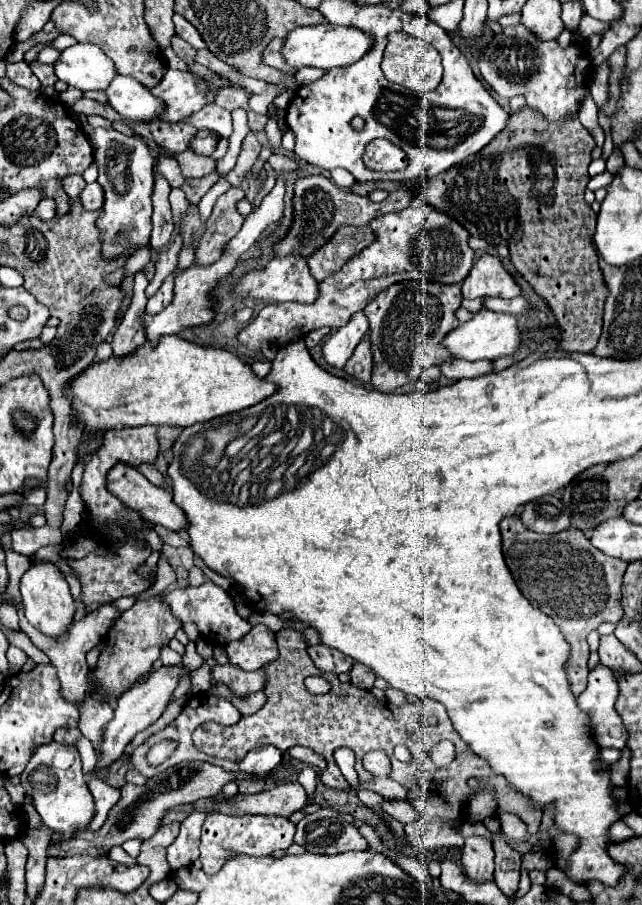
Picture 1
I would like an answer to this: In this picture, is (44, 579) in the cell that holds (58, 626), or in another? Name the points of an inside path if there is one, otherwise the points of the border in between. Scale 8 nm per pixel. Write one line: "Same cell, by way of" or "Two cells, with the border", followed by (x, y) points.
Same cell, by way of (59, 621), (37, 586)

